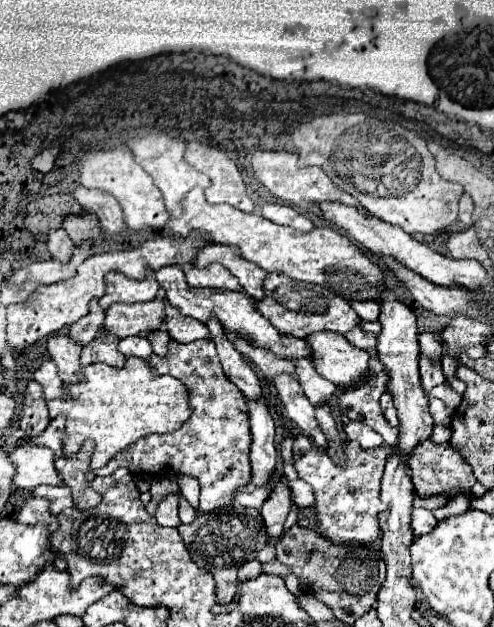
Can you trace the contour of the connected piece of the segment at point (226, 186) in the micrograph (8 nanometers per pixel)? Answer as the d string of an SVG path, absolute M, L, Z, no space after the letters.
M190 143L186 153L188 163L208 175L210 187L206 189L206 201L208 203L228 203L240 211L254 211L254 203L250 201L246 193L246 183L232 159L228 159L226 153L218 151L212 153L202 143Z

